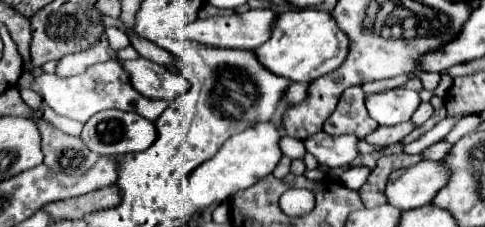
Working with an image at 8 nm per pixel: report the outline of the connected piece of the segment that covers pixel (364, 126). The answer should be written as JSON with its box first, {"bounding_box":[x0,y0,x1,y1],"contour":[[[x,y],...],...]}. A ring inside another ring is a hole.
{"bounding_box":[324,86,378,140],"contour":[[[360,86],[348,88],[342,94],[336,112],[324,122],[324,132],[328,132],[328,134],[354,134],[360,140],[366,138],[376,128],[378,128],[378,124],[366,112],[364,92]]]}

